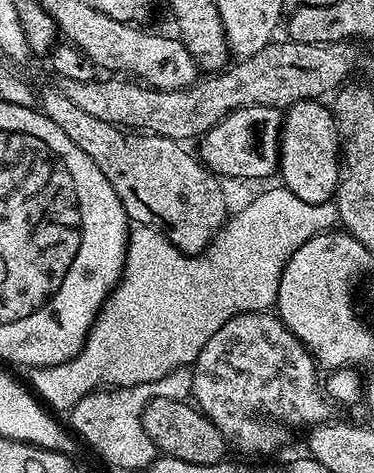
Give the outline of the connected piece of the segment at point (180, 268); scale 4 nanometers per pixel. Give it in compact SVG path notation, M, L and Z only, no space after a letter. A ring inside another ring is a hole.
M276 185L263 191L244 208L234 212L202 253L186 255L173 246L160 231L136 226L127 237L127 262L123 277L103 310L95 319L83 348L67 363L52 367L37 367L30 372L34 394L48 408L70 412L71 408L91 391L155 382L179 367L194 364L201 349L225 321L244 311L267 311L276 306L279 282L285 265L305 241L314 235L324 235L339 223L339 210L334 202L310 203L301 201L288 187Z

